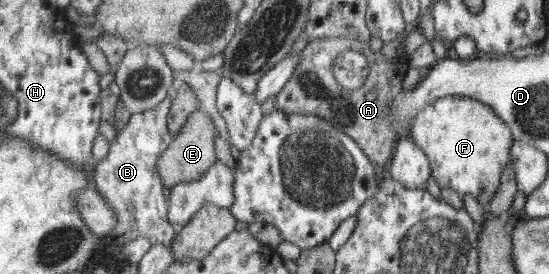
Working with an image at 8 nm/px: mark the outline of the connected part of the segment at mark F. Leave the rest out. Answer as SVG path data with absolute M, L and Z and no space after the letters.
M470 96L441 97L418 114L410 133L414 141L427 154L427 159L431 162L432 174L440 188L450 188L460 195L470 194L483 206L490 203L502 184L503 171L507 169L513 143L506 121L497 116L494 108Z

